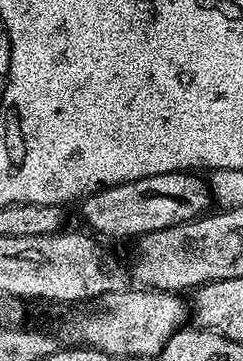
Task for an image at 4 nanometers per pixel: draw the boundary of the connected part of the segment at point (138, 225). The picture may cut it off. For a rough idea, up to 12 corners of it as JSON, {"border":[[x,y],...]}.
{"border":[[173,171],[81,200],[91,232],[141,237],[211,210],[209,182]]}

